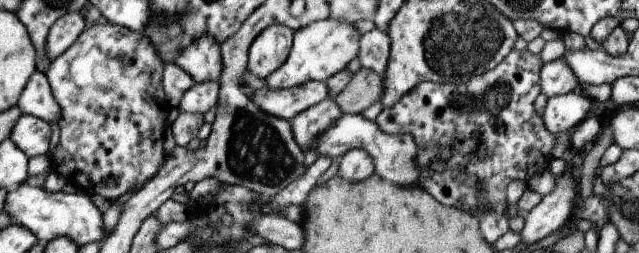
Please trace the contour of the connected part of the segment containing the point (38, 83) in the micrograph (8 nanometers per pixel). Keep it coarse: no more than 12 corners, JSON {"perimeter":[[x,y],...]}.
{"perimeter":[[33,72],[16,105],[47,123],[58,123],[61,108],[43,72]]}

